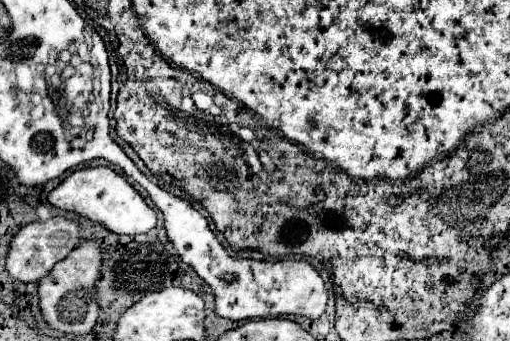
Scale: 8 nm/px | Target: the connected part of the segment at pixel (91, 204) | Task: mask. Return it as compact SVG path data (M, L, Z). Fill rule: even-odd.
M111 167L77 169L69 177L65 177L49 193L47 199L51 205L89 217L91 221L105 225L109 231L117 235L137 235L157 227L157 211L151 209L145 203L145 199L127 183L127 179L117 171L113 171Z

